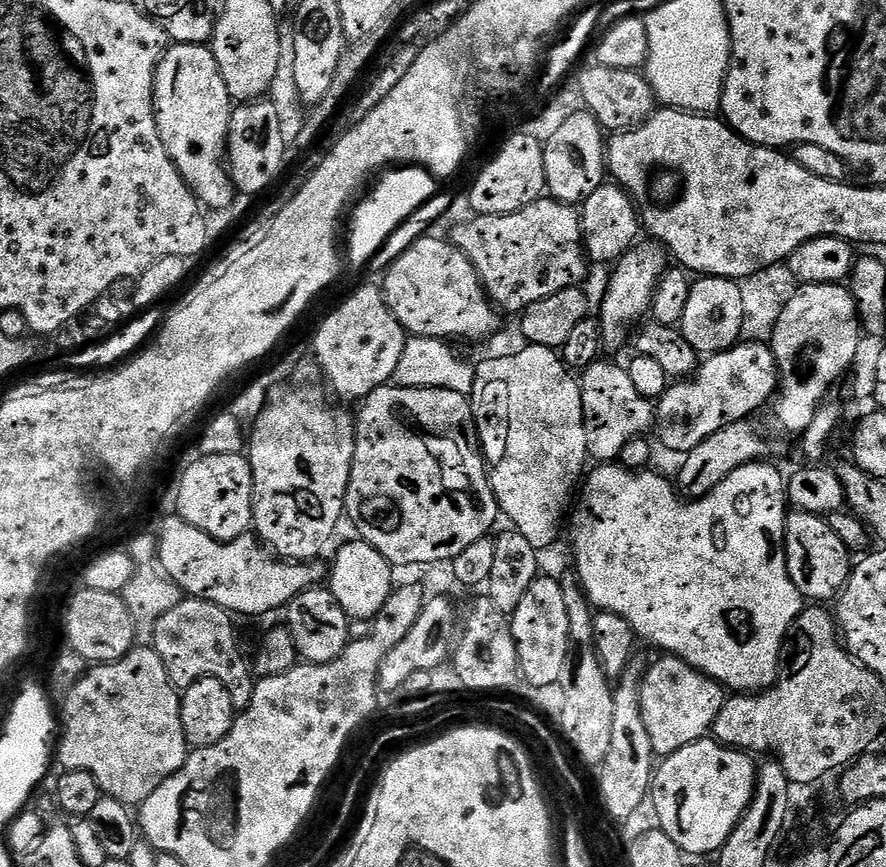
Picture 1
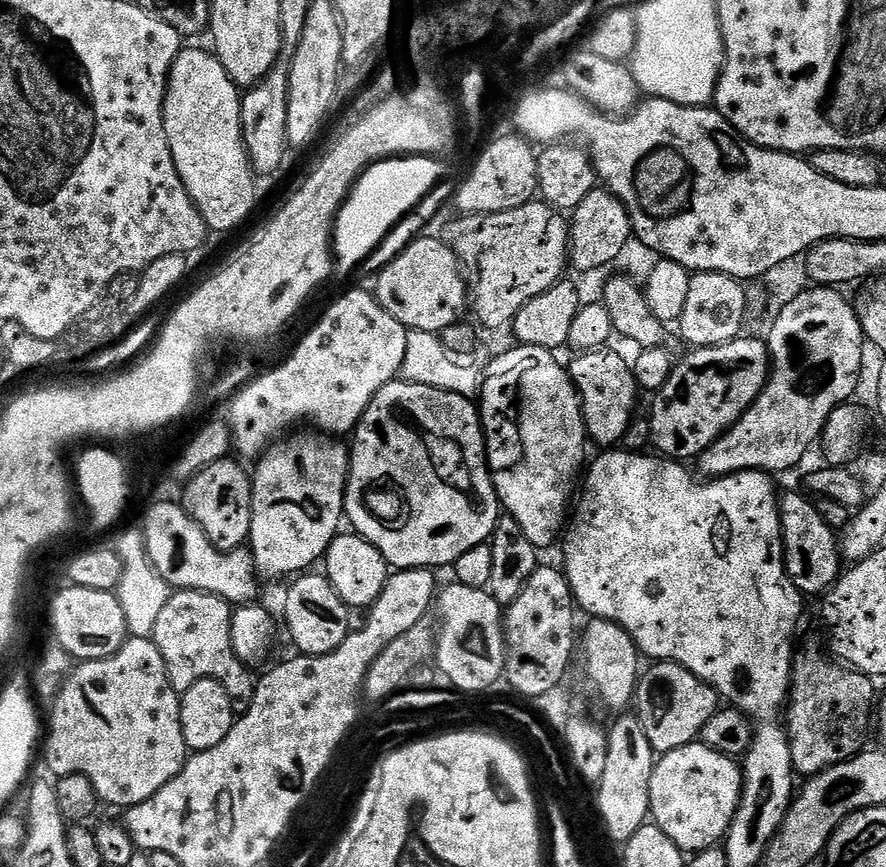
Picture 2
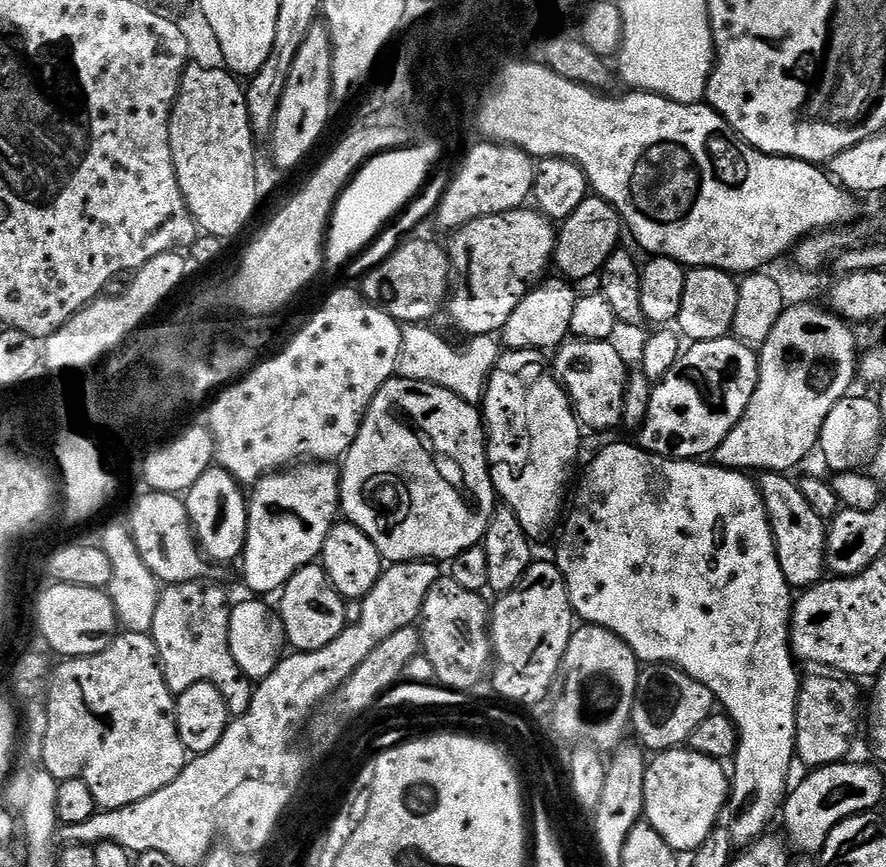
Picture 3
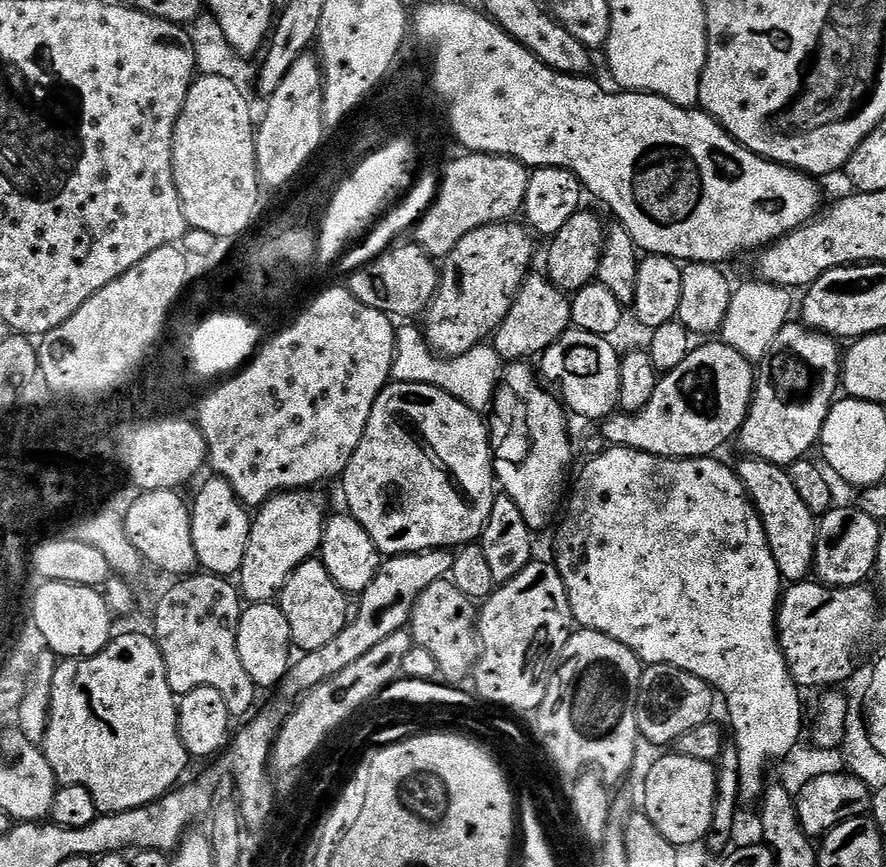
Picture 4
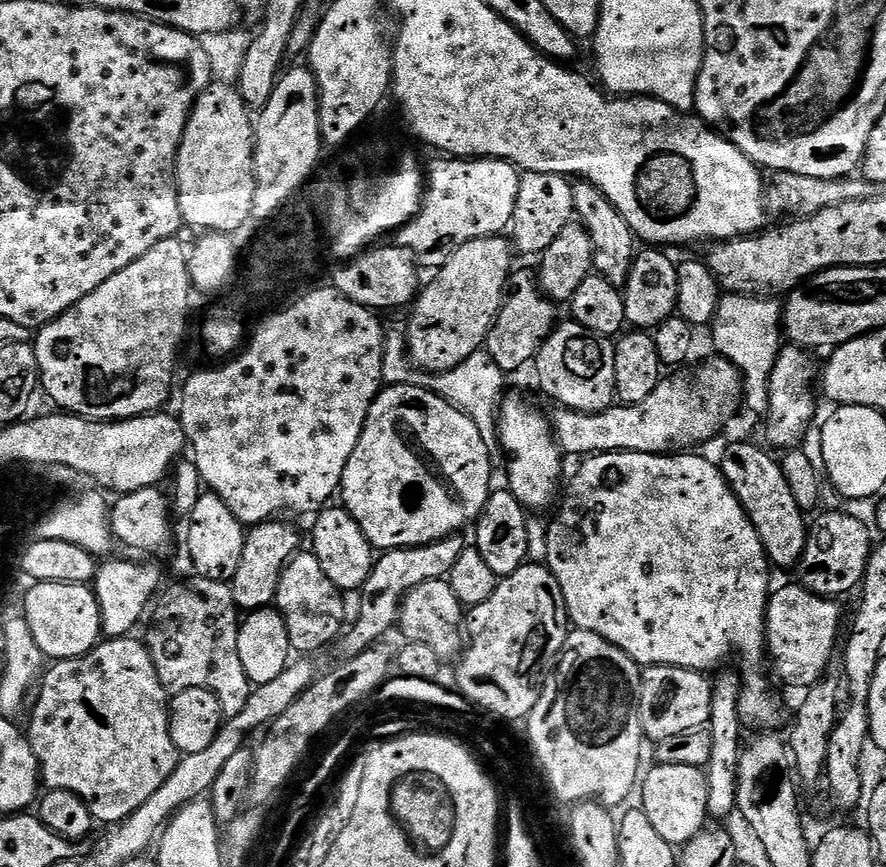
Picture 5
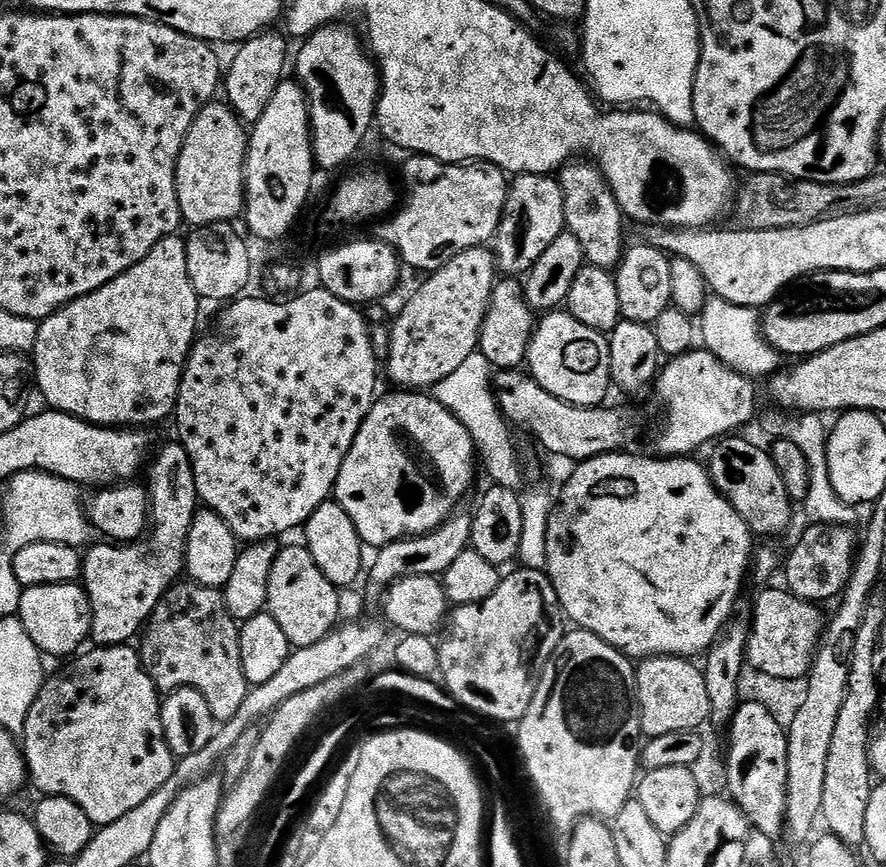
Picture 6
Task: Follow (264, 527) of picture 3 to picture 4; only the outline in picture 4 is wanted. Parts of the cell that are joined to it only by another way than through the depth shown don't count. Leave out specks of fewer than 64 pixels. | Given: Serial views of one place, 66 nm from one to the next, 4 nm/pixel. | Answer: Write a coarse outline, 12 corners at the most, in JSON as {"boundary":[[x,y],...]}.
{"boundary":[[316,490],[259,505],[238,587],[275,601],[319,553],[326,511]]}

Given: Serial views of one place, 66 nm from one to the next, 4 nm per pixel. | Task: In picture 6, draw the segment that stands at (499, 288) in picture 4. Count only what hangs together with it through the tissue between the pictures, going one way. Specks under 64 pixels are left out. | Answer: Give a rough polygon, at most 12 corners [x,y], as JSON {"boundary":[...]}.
{"boundary":[[488,246],[446,262],[390,324],[400,390],[478,351],[498,279]]}

